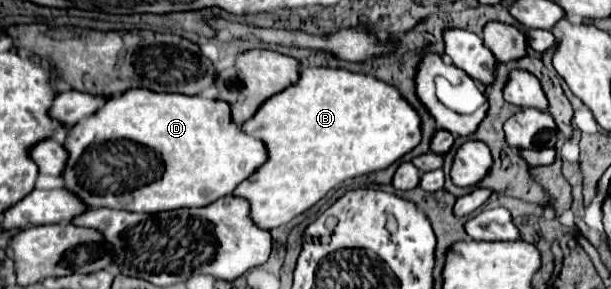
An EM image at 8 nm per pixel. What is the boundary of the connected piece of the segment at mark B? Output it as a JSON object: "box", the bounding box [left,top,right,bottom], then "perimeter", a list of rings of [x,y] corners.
{"box":[232,68,420,230],"perimeter":[[[300,68],[298,82],[292,84],[292,88],[270,96],[240,130],[266,144],[268,162],[242,180],[232,194],[248,200],[250,218],[254,218],[258,228],[272,230],[314,206],[328,190],[344,180],[388,168],[410,152],[420,142],[420,116],[406,104],[394,86],[380,82],[374,76],[340,68]]]}

